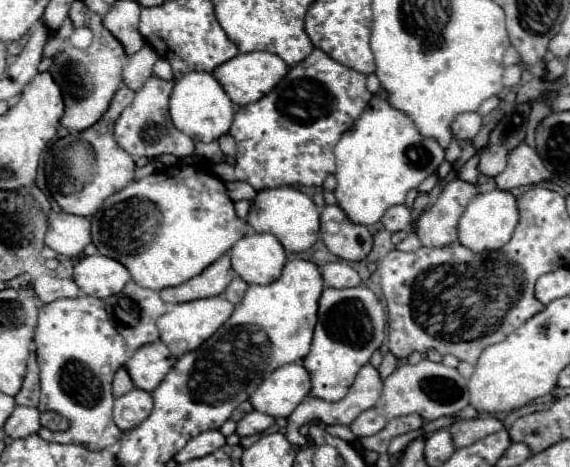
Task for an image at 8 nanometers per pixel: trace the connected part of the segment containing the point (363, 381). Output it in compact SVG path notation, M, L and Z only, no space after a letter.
M366 364L366 366L358 372L358 376L356 376L352 388L348 390L348 394L346 394L342 400L338 400L338 402L324 402L324 400L320 400L320 398L306 398L304 402L300 402L298 408L288 416L288 424L286 424L286 438L288 438L288 442L294 444L294 446L298 446L300 426L302 426L302 424L308 424L308 422L324 422L324 424L350 426L360 412L364 412L364 410L368 410L368 408L372 408L372 406L378 406L380 392L382 392L382 380L380 380L380 376L378 376L378 370L372 368L370 364Z

